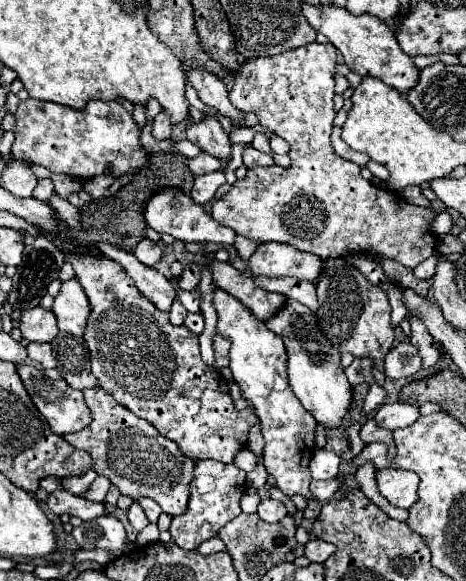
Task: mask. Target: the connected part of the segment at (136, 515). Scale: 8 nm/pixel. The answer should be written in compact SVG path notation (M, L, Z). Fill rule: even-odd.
M133 502L133 504L129 506L129 510L127 510L127 518L129 518L129 524L131 524L137 532L143 530L143 528L149 524L149 520L147 520L143 508L141 508L137 502Z

